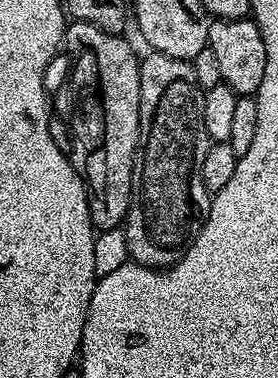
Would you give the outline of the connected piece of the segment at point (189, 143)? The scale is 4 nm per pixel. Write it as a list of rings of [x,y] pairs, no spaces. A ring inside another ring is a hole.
[[[148,50],[146,54],[147,56],[144,54],[139,61],[139,80],[141,81],[141,89],[139,90],[139,150],[135,156],[135,169],[131,184],[131,207],[127,211],[125,232],[127,235],[128,256],[134,262],[139,263],[143,267],[166,269],[174,265],[189,249],[189,245],[195,239],[195,234],[202,229],[203,223],[207,219],[207,210],[211,207],[212,192],[208,191],[205,181],[201,181],[201,161],[205,161],[209,138],[206,133],[205,121],[202,120],[203,101],[194,62],[178,59],[177,57],[169,57],[160,51]]]

